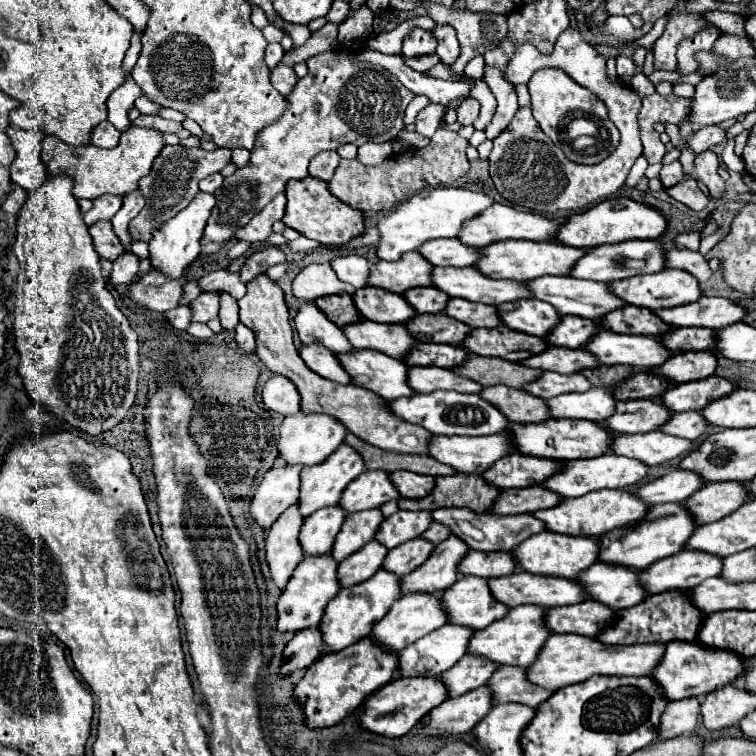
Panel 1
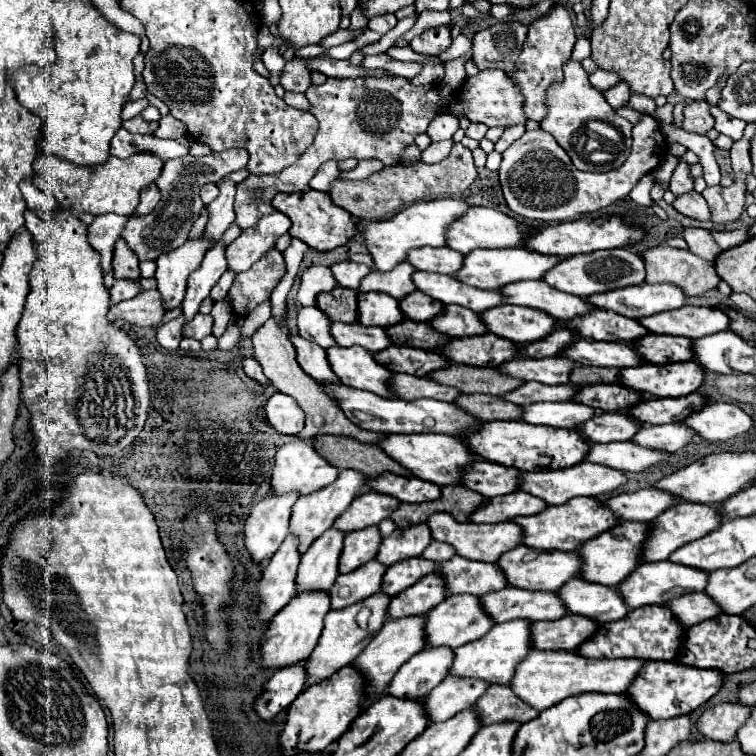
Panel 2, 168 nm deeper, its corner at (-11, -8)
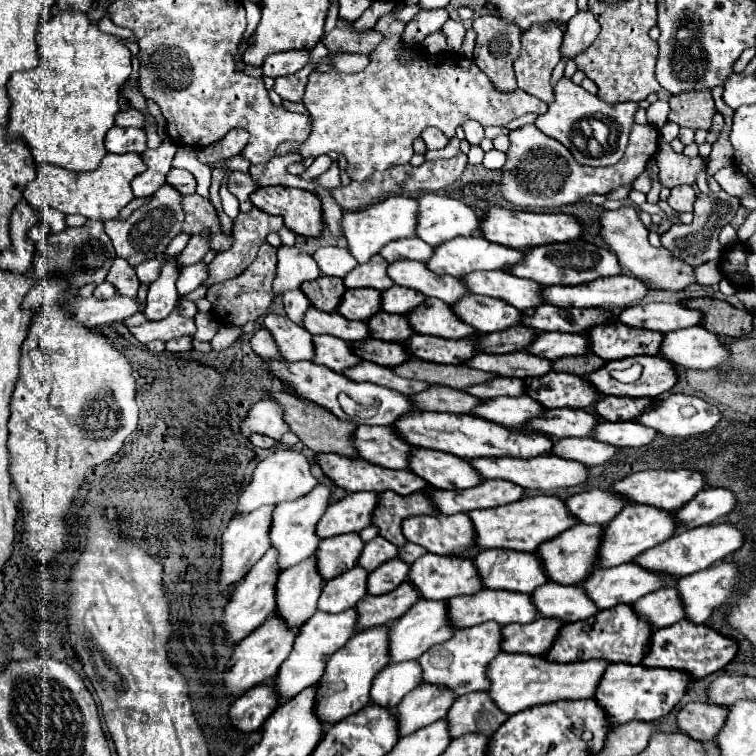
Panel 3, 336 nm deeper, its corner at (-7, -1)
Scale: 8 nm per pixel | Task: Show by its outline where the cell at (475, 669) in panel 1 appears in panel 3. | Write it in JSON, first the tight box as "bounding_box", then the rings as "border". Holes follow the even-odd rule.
{"bounding_box":[394,684,452,736],"border":[[[420,684],[408,692],[402,702],[394,708],[394,714],[400,722],[400,736],[408,736],[418,728],[424,728],[440,718],[446,718],[452,706],[452,694],[444,686]]]}

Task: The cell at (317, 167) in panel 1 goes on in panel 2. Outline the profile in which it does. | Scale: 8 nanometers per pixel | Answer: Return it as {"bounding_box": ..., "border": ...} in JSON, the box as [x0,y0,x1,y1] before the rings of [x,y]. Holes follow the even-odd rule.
{"bounding_box":[310,161,340,191],"border":[[[326,161],[324,165],[320,165],[316,175],[310,179],[310,187],[320,189],[320,191],[328,191],[328,185],[332,185],[332,181],[338,179],[338,173],[340,171],[336,167],[336,161]]]}

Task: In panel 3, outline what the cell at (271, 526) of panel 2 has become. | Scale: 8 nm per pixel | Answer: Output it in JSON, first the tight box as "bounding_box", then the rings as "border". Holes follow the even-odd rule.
{"bounding_box":[220,506,276,590],"border":[[[260,506],[252,514],[236,514],[226,532],[222,534],[222,570],[220,570],[220,590],[238,584],[246,572],[266,554],[270,548],[268,530],[272,528],[272,510],[276,506]]]}

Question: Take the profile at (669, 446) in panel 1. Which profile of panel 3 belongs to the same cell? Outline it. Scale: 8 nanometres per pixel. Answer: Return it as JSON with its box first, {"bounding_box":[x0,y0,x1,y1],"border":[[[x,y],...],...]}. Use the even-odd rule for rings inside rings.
{"bounding_box":[554,438,620,466],"border":[[[560,438],[554,444],[554,454],[568,460],[578,460],[586,466],[606,464],[620,452],[616,446],[608,446],[606,442],[594,438]]]}

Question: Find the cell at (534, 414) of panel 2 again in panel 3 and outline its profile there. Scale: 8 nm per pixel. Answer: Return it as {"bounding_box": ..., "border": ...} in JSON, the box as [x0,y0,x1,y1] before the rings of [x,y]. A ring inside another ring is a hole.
{"bounding_box":[472,394,544,428],"border":[[[528,394],[520,398],[490,398],[472,410],[472,414],[480,418],[500,422],[504,426],[518,426],[518,428],[530,422],[532,418],[538,418],[538,414],[542,412],[544,406],[540,406],[540,402],[530,398]]]}

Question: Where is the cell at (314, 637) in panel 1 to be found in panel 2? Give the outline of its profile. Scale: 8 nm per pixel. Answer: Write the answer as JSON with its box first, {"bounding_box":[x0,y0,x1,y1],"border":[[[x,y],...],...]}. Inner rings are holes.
{"bounding_box":[254,661,308,721],"border":[[[306,661],[278,669],[268,679],[268,683],[262,687],[262,693],[254,703],[254,709],[260,715],[260,719],[272,721],[282,709],[286,709],[302,693],[300,689],[304,689],[308,679],[302,665],[306,665]]]}

